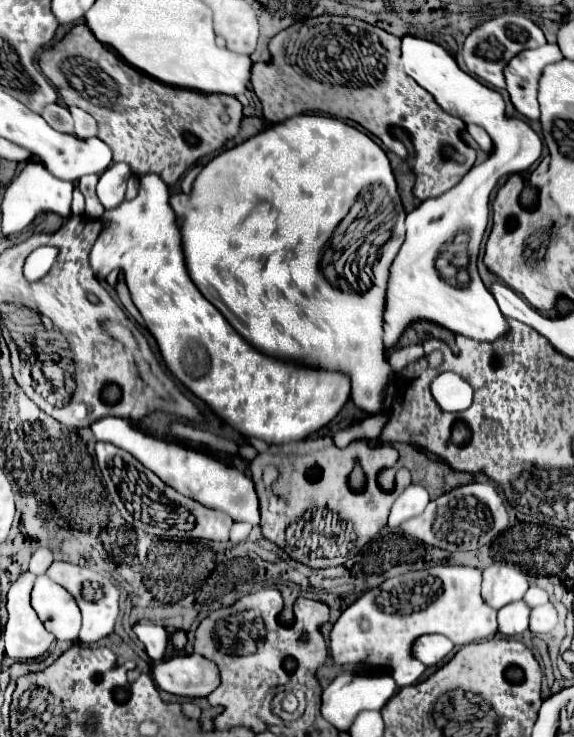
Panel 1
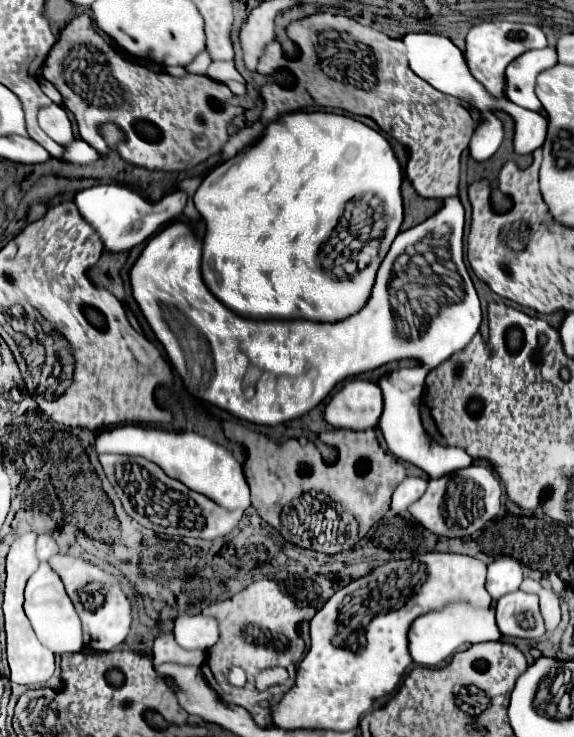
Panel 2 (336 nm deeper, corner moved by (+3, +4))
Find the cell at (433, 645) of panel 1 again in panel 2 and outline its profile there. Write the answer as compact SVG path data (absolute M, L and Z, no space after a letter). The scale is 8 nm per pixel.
M450 602L446 608L428 612L418 616L408 632L408 648L414 664L420 666L438 666L448 656L458 652L464 644L478 644L478 642L494 642L500 640L500 630L494 620L494 606L490 608L474 608L466 602Z

